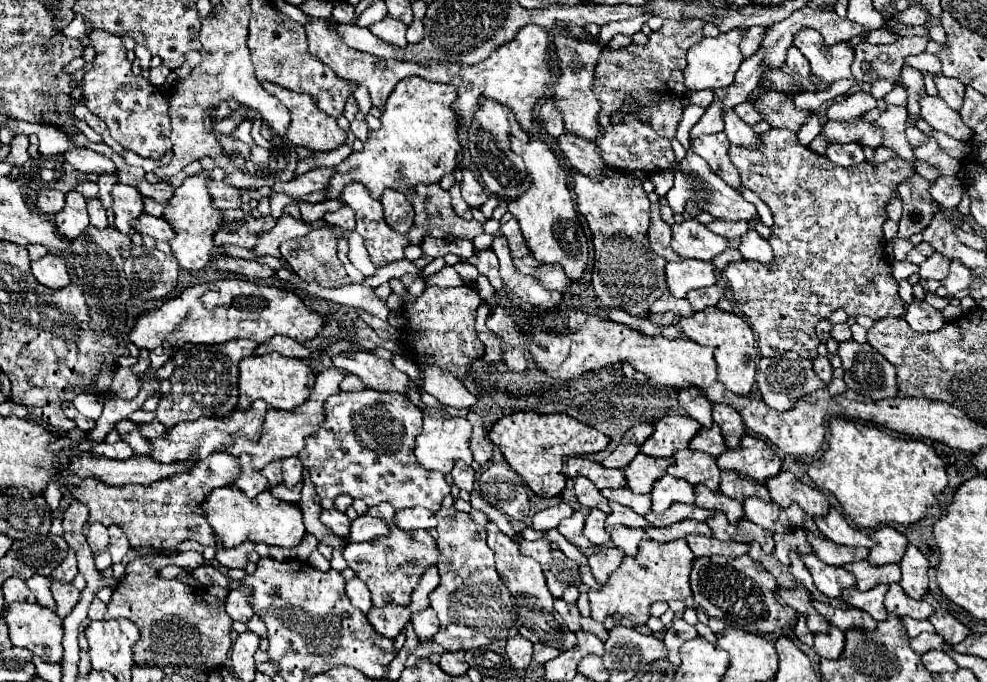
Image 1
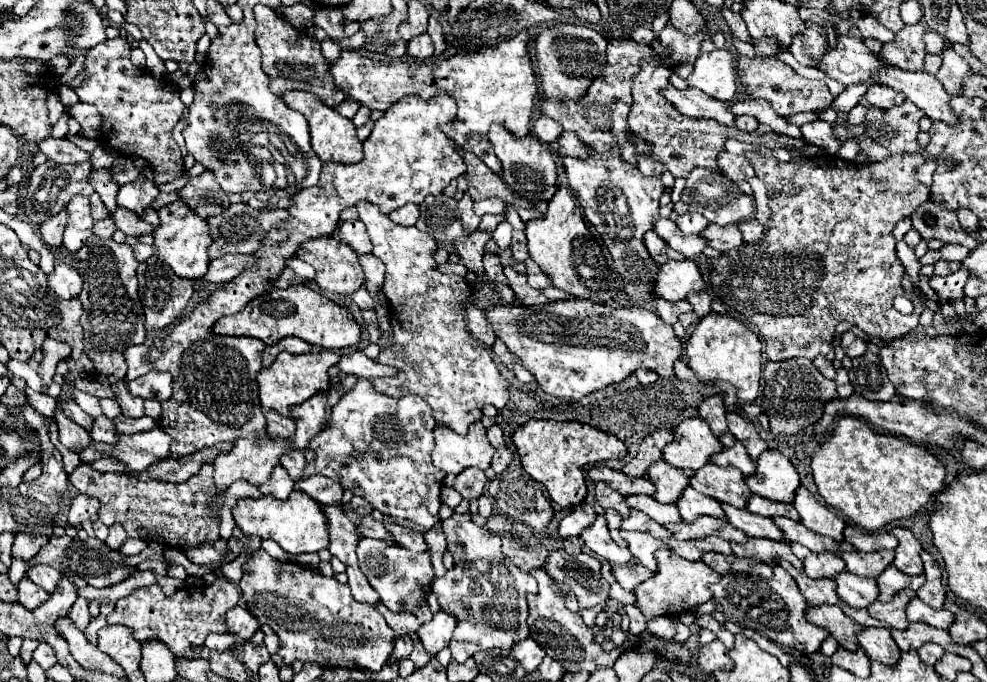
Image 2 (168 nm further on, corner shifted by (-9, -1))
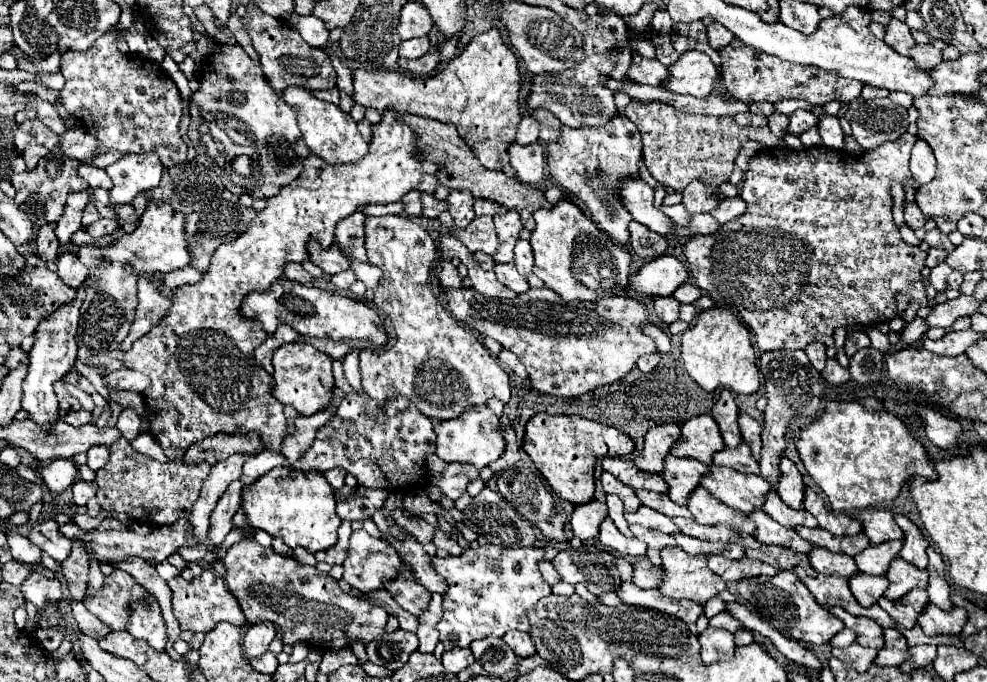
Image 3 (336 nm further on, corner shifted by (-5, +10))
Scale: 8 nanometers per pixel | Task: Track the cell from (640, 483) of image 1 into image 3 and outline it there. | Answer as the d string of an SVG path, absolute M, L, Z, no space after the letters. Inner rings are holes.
M668 454L664 458L664 470L662 478L668 484L668 498L676 504L686 504L688 494L698 486L700 474L704 474L706 466L702 462L696 462L694 458L676 458Z

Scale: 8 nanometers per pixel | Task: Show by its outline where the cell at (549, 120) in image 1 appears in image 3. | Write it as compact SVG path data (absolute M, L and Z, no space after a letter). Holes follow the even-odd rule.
M524 114L520 122L520 130L516 134L516 142L532 144L538 140L538 132L540 132L540 122L532 114Z

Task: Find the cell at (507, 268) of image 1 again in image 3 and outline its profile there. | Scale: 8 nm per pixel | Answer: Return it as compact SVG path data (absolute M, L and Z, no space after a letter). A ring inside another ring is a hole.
M510 262L510 264L496 264L494 272L496 272L498 280L500 280L504 286L512 288L512 290L518 292L518 294L520 294L520 292L526 292L526 290L530 288L528 282L526 282L526 278L518 274L514 262Z

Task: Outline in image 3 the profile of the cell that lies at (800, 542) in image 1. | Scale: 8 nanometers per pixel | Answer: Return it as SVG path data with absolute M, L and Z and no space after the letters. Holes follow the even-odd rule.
M814 546L808 552L808 560L810 560L810 566L816 572L822 572L822 574L852 576L852 574L858 572L856 570L856 564L852 562L852 556L848 556L848 554L836 554L836 552L824 550L820 546Z

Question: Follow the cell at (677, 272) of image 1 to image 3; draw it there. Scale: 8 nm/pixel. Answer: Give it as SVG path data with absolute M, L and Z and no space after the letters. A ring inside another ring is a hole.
M658 256L630 278L630 286L642 296L670 296L688 280L688 268L676 256Z

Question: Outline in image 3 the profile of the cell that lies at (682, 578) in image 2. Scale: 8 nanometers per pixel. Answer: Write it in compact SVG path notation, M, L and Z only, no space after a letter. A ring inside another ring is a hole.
M666 546L662 556L662 582L658 590L676 600L692 600L704 604L726 588L724 578L708 570L706 556L690 556L682 548Z

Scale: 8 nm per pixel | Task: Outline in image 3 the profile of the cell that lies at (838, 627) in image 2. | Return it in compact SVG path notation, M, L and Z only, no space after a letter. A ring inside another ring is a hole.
M836 606L828 608L832 616L840 618L844 622L846 628L852 628L856 632L856 642L860 646L870 646L870 648L880 648L882 642L882 628L870 620L870 618L860 618L860 616L852 616L846 610L840 610Z

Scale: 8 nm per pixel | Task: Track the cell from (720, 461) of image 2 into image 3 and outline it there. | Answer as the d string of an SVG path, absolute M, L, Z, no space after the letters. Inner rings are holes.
M740 442L740 446L736 446L736 448L724 448L718 454L714 454L714 464L728 466L728 468L734 468L738 472L760 474L760 466L754 460L752 452L748 450L746 442Z

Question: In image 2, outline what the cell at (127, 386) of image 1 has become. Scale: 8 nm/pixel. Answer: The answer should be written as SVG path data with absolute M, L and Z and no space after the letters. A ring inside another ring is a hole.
M118 381L116 385L112 385L112 391L120 403L120 409L122 409L122 415L126 417L132 417L132 419L138 419L138 417L144 417L144 399L140 397L134 397L126 391L124 387L124 381Z

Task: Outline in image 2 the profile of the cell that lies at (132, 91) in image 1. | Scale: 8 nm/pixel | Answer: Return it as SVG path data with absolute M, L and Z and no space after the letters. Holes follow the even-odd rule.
M124 37L108 39L84 55L86 81L76 89L82 103L92 103L100 117L100 133L104 145L116 155L140 157L148 161L158 185L180 179L184 175L182 153L172 139L172 129L180 121L186 105L180 101L180 91L168 83L154 79L144 69L134 67L130 61L130 45Z

